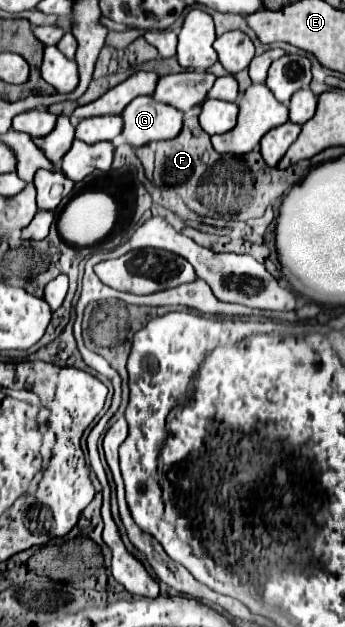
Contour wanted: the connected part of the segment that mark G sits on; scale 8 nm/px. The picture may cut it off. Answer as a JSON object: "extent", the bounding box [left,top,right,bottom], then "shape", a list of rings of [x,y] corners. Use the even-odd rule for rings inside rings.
{"extent":[122,96,182,148],"shape":[[[138,96],[134,98],[122,112],[122,120],[124,120],[124,138],[130,146],[138,148],[138,146],[146,146],[150,142],[156,140],[172,140],[180,134],[182,130],[182,112],[174,110],[168,104],[156,102],[152,96]]]}

